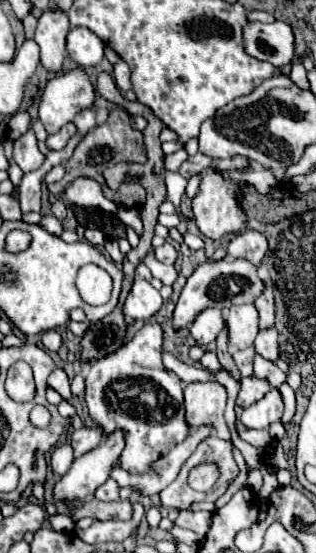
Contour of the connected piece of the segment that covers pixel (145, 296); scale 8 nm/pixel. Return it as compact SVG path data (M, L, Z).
M135 278L133 288L125 300L123 312L133 320L147 320L161 308L161 304L163 300L159 290L155 290L147 280Z

